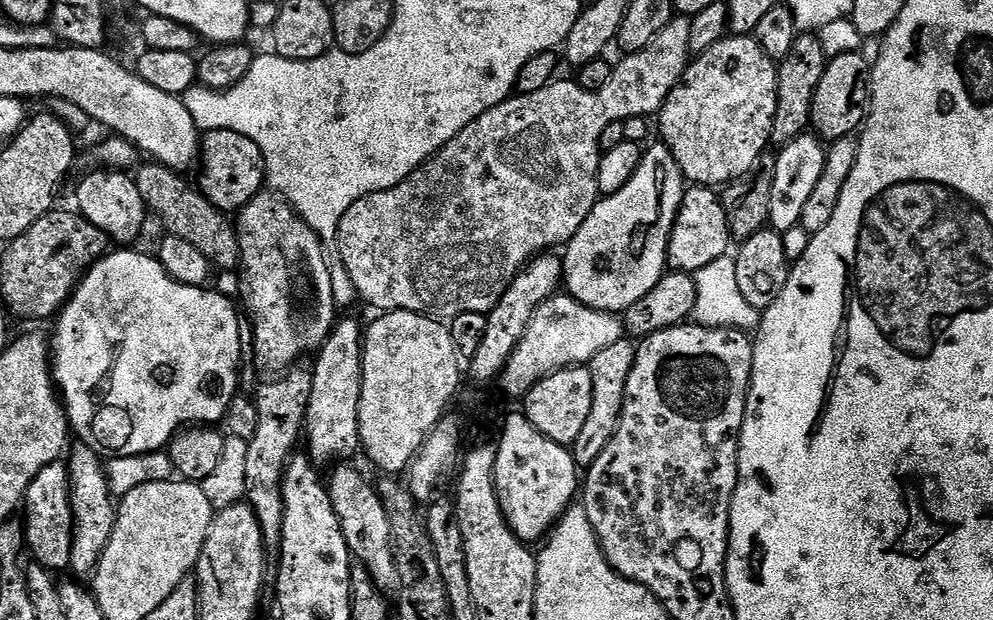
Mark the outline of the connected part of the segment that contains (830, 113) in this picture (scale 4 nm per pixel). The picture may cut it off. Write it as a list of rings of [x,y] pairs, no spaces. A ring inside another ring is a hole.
[[[863,51],[846,52],[841,56],[833,56],[823,65],[822,82],[818,82],[818,90],[814,90],[812,103],[811,131],[821,141],[831,142],[853,135],[863,125],[870,107],[870,60],[864,57]]]

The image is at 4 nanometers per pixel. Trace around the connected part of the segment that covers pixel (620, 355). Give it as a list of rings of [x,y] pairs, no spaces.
[[[624,337],[612,346],[600,350],[598,354],[589,361],[588,367],[592,376],[592,409],[590,416],[572,445],[572,453],[576,460],[577,467],[587,468],[598,458],[598,454],[609,444],[613,437],[614,430],[620,420],[621,408],[624,405],[626,378],[633,369],[634,358],[636,357],[635,343]]]

